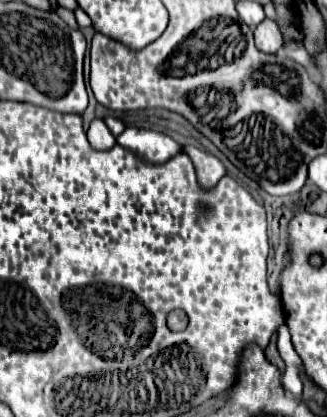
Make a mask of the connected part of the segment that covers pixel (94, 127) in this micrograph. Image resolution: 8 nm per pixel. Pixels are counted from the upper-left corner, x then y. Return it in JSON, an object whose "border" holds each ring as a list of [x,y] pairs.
{"border":[[[93,119],[91,121],[91,127],[87,131],[87,139],[91,143],[93,149],[99,149],[99,151],[105,151],[105,149],[111,149],[115,145],[115,137],[111,135],[109,127],[103,123],[103,119]]]}

